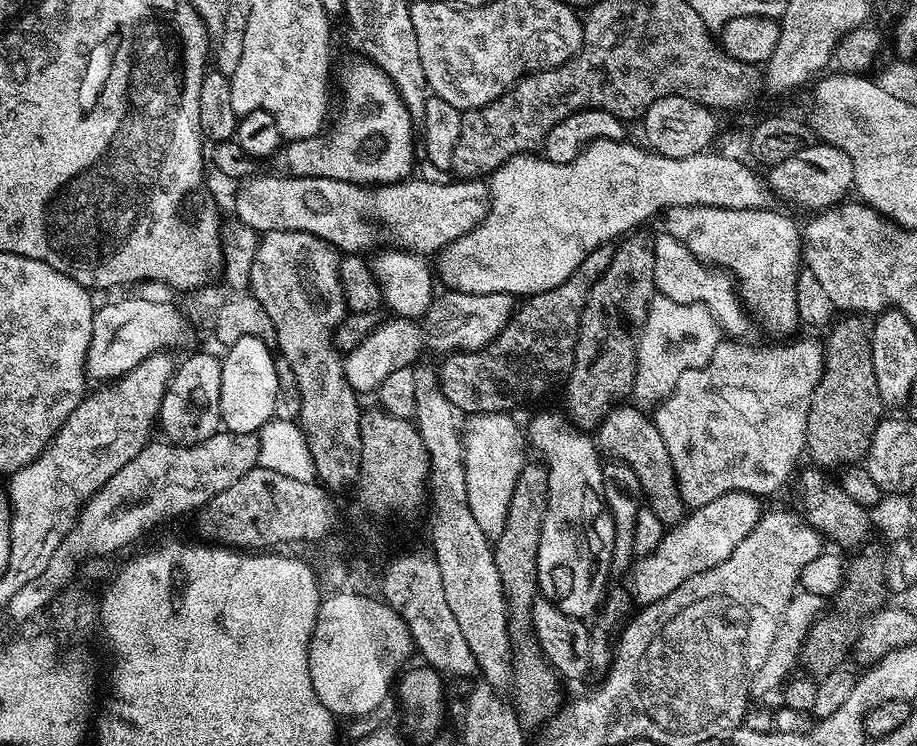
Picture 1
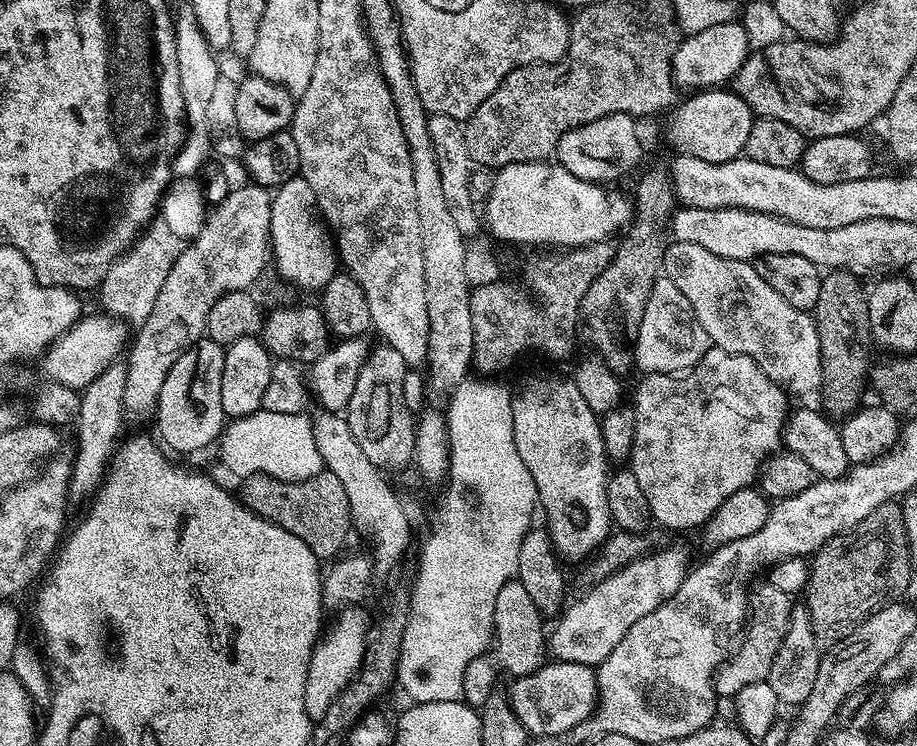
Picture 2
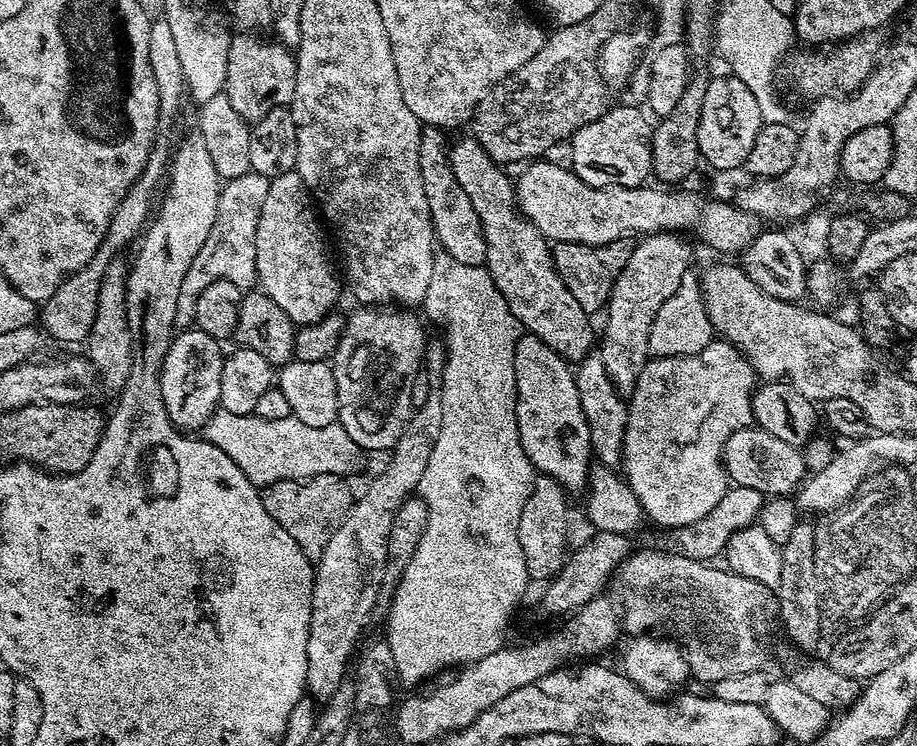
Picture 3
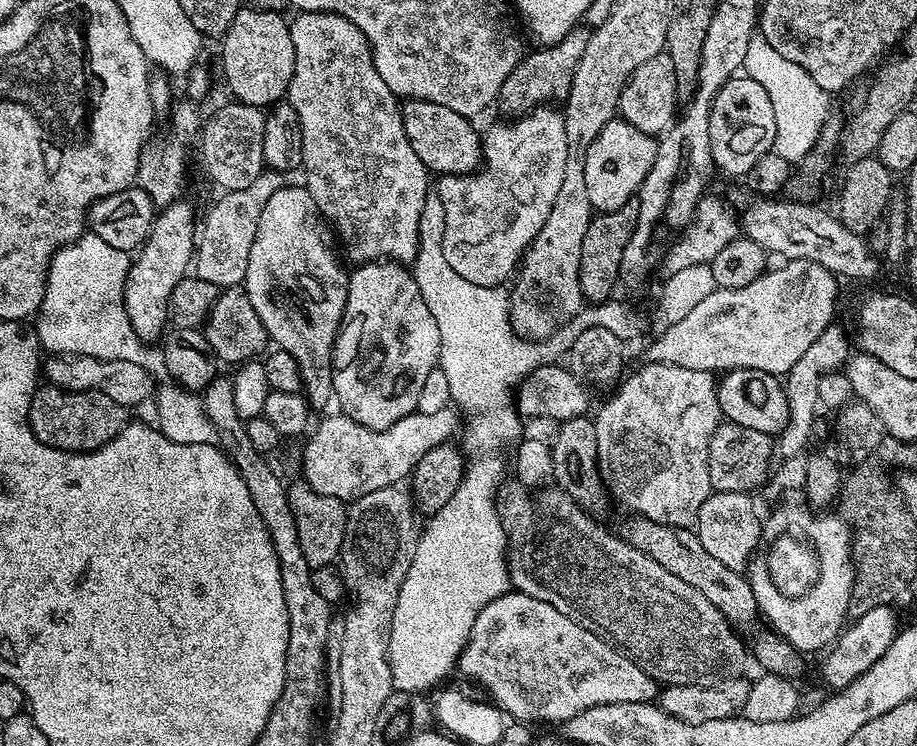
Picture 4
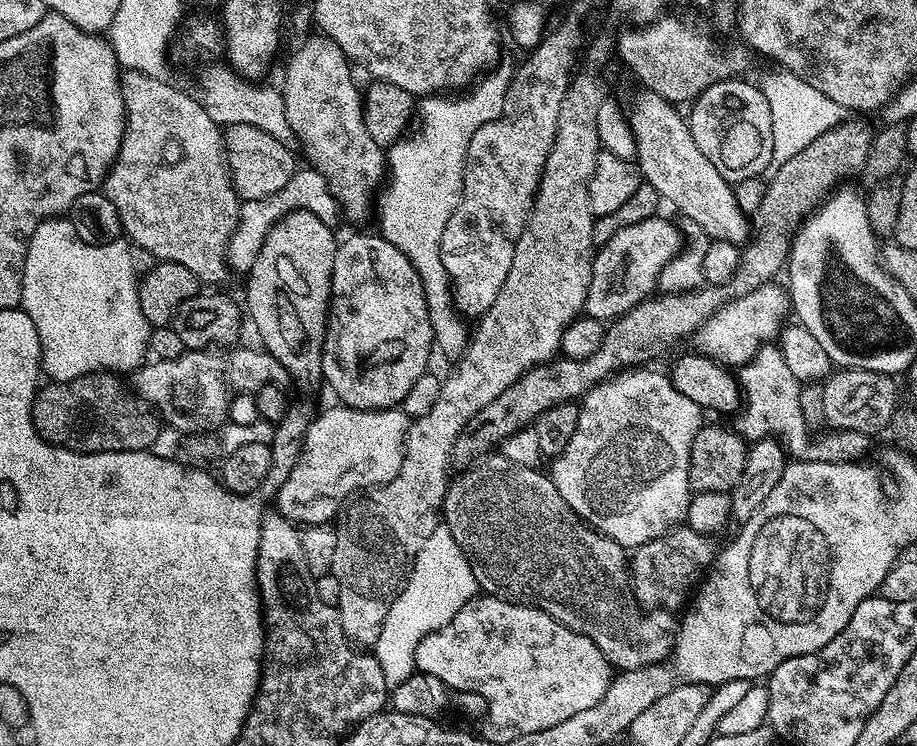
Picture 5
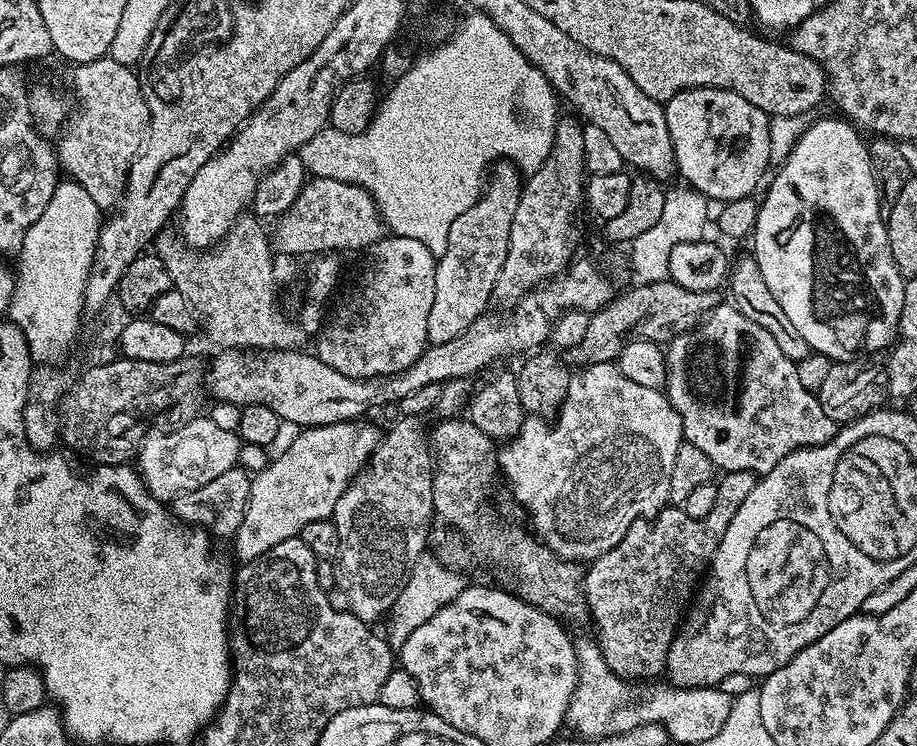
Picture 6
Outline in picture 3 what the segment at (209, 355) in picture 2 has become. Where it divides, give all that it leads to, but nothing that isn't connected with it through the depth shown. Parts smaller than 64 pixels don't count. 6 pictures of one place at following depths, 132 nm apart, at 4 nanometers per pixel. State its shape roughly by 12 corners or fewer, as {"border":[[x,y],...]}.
{"border":[[195,326],[169,343],[159,404],[184,434],[217,411],[226,359]]}

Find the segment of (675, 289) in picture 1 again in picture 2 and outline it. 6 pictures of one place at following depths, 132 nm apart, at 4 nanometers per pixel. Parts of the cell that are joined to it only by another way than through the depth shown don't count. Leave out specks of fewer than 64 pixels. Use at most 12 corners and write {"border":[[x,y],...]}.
{"border":[[671,241],[663,273],[709,341],[806,396],[815,319],[753,263]]}

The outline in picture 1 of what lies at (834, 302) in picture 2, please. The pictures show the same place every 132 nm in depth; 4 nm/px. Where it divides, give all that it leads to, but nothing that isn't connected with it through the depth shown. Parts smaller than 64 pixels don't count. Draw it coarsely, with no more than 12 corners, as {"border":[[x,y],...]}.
{"border":[[841,315],[804,429],[821,470],[859,465],[886,412],[872,329]]}

